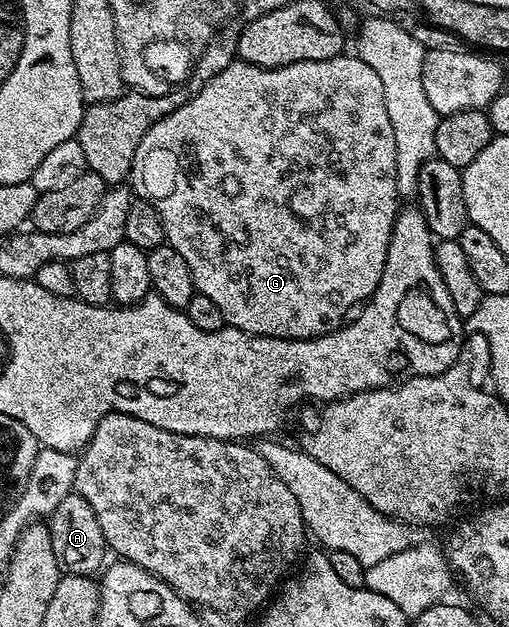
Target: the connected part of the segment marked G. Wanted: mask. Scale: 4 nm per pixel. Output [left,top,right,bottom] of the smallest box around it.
[129,53,401,339]

